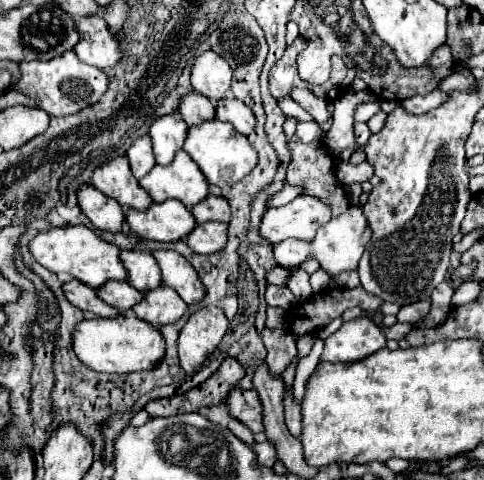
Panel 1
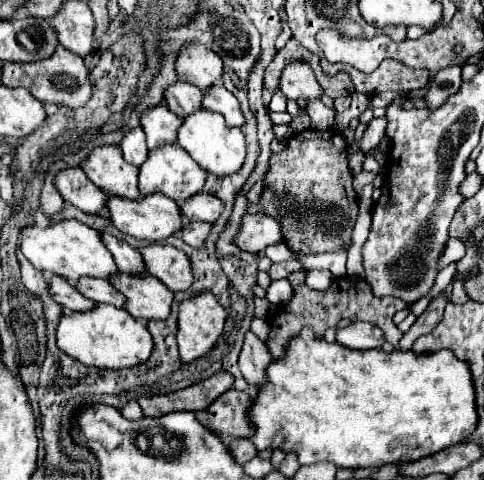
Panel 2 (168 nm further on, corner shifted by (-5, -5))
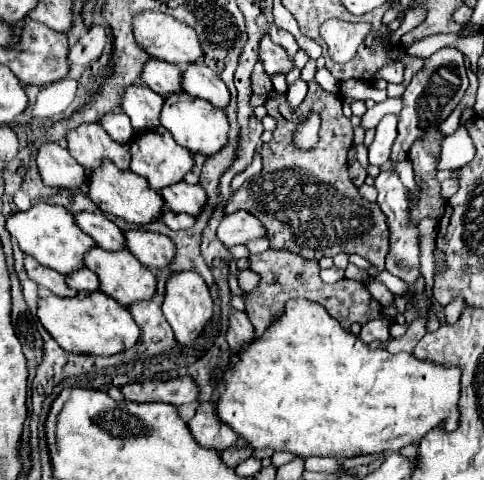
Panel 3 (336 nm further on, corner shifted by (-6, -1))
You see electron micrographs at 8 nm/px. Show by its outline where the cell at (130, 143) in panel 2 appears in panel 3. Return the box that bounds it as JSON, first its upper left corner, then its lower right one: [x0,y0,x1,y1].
[100,113,136,145]

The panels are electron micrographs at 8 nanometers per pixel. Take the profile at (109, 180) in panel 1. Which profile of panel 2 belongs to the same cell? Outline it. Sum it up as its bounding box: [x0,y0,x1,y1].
[81,147,141,199]

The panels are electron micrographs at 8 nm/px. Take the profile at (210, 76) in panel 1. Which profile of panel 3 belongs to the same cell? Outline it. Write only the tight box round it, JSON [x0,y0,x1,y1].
[134,11,204,67]

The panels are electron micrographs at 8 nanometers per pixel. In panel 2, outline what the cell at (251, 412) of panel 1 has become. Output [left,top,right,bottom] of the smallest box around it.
[207,389,253,437]

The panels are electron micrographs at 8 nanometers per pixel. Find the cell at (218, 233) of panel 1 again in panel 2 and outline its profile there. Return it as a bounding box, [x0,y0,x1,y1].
[181,221,211,247]

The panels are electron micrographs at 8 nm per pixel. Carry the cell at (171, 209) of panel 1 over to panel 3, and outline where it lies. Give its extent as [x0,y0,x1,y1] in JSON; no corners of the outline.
[88,165,164,225]

